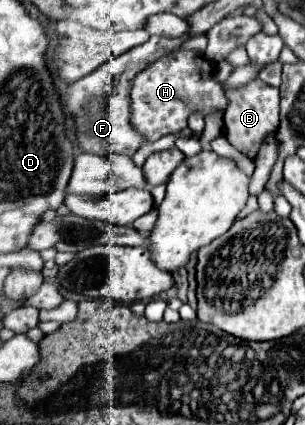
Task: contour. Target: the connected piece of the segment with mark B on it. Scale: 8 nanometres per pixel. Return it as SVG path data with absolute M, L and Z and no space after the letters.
M252 80L248 86L244 86L240 90L226 92L226 96L230 100L230 104L226 108L226 114L224 114L226 138L236 150L244 152L254 162L262 142L278 130L278 124L280 124L278 122L280 92L278 92L278 88L274 88L270 84L264 84L262 80Z

